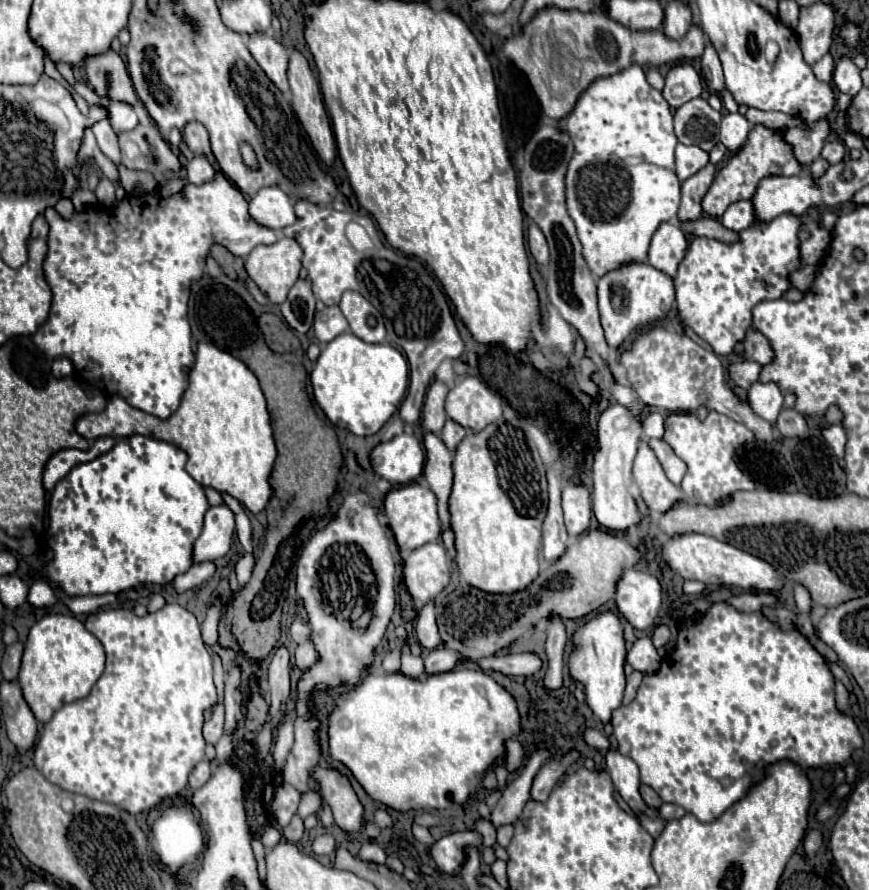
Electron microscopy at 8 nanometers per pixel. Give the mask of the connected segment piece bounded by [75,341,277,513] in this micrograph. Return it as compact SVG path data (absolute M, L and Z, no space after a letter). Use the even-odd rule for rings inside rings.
M205 341L197 343L189 385L179 409L169 419L157 419L155 415L131 407L121 395L111 395L105 411L79 417L75 429L85 439L105 435L127 437L139 433L173 443L189 455L187 473L197 483L217 491L227 491L243 501L251 513L263 511L273 493L269 487L269 475L277 451L259 381L243 361Z

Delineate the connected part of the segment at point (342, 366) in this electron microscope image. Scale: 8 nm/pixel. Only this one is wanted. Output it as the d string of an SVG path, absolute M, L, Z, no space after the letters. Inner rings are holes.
M341 333L321 351L311 373L313 395L329 421L355 435L375 435L399 409L409 385L407 359L387 343L365 343L353 333Z

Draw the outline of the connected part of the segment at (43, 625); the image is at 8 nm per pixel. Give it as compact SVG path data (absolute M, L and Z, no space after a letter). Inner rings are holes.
M47 614L37 621L27 637L19 685L27 705L31 707L37 721L45 723L65 703L73 703L89 695L105 667L105 651L95 635L73 614Z

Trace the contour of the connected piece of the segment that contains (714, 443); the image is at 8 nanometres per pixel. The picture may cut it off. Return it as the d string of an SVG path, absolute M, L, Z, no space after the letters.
M711 411L705 421L699 421L693 413L677 413L665 419L665 441L687 463L687 475L683 477L681 489L685 499L691 503L703 503L711 507L721 503L729 493L737 489L755 487L749 475L745 475L735 463L735 451L743 443L753 441L753 433L745 425L735 423L733 419L715 411Z

